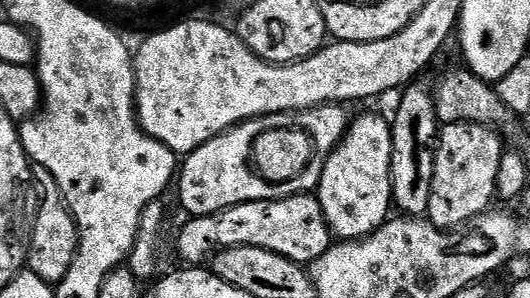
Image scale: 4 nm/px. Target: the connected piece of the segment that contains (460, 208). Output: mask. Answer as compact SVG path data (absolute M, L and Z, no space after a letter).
M448 123L439 130L435 149L431 196L424 203L431 223L443 229L458 229L470 219L491 210L498 190L496 173L504 150L503 136L482 123Z

